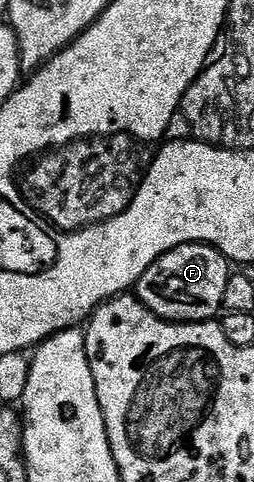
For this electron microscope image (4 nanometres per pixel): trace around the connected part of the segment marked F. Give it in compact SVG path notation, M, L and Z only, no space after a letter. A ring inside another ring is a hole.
M181 244L144 270L136 285L136 295L161 320L195 324L201 320L213 320L223 311L224 289L231 274L231 261L211 244Z

